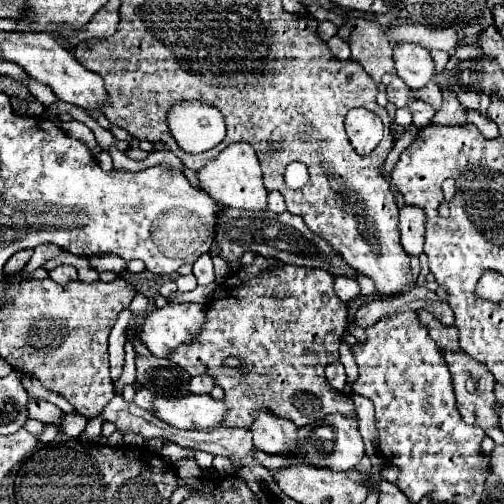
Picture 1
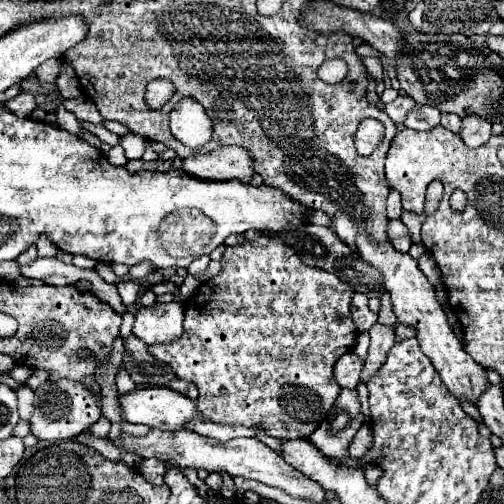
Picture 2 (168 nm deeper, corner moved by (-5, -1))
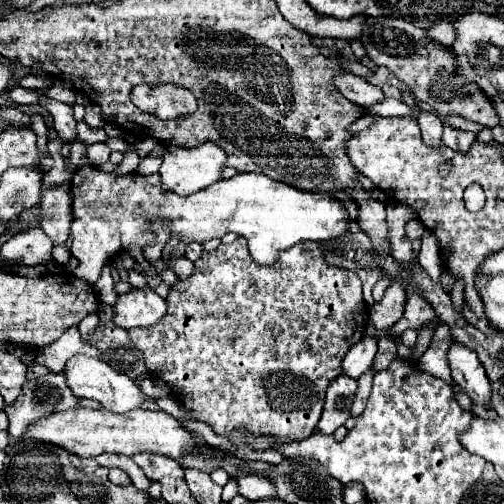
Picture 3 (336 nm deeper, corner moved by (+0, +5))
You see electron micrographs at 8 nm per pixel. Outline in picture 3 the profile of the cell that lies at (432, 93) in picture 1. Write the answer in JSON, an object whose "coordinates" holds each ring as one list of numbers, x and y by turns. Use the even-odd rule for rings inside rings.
{"coordinates":[[345,73,345,75,337,75,335,77,335,87,341,89,341,93,363,107,373,107,375,103,381,103,385,99,383,91,371,83,367,83,365,79,353,75,353,73]]}

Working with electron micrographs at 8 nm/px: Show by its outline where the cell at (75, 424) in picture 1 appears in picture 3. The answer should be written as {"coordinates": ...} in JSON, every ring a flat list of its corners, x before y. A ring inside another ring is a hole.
{"coordinates":[[47,373,25,381,21,395,13,405,7,405,9,415,9,435,23,439,27,427,31,427,39,417,47,417,55,411,77,409,81,399,67,389,63,373]]}

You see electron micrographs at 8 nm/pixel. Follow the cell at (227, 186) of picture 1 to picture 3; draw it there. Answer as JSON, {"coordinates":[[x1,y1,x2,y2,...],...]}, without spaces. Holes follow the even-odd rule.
{"coordinates":[[205,141,203,145,197,147,177,147,177,145,167,145,163,149,163,165,159,169,163,189,175,191,177,195,191,195,199,189,205,189,219,181,223,169,227,165,227,153,215,145,213,141]]}

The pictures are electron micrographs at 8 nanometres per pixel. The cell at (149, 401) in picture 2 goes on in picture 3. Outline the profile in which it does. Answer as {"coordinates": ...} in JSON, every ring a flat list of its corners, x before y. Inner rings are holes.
{"coordinates":[[83,355,71,357,65,363,65,377,67,377,69,387,73,389,73,393,77,397,95,399,105,409,109,409,113,413,119,413,119,415,135,411,135,409,143,409,143,403,149,399,131,377,127,377,123,373,117,373,105,361,99,361,99,359,91,359,91,357,83,357]]}

